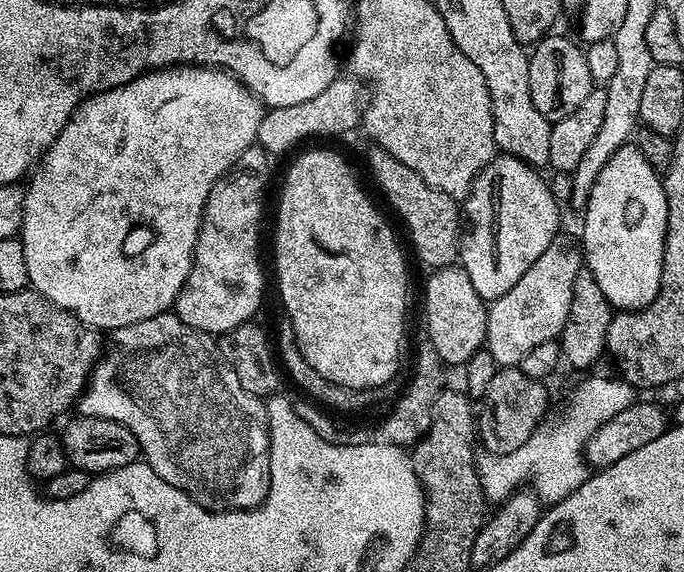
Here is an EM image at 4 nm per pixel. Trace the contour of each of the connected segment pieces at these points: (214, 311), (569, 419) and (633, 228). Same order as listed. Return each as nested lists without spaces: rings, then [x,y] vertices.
[[[259,146],[248,148],[236,165],[210,190],[198,230],[198,242],[190,274],[174,305],[174,315],[186,326],[219,338],[225,332],[249,323],[260,308],[264,296],[264,272],[260,269],[260,219],[264,216],[264,191],[268,188],[269,153]]]
[[[592,376],[584,380],[572,392],[568,400],[568,412],[564,412],[553,424],[545,423],[526,442],[505,456],[484,454],[476,464],[476,473],[480,475],[480,485],[484,488],[485,501],[503,502],[513,492],[523,489],[527,480],[536,479],[534,491],[545,505],[557,504],[566,498],[590,475],[589,465],[584,459],[584,447],[590,442],[594,430],[614,414],[622,414],[634,403],[634,389],[623,378],[611,380],[608,376]]]
[[[634,146],[619,148],[602,167],[590,190],[588,205],[583,209],[584,240],[582,251],[586,271],[594,274],[602,294],[606,294],[608,303],[616,310],[638,312],[650,306],[660,289],[662,282],[662,262],[664,261],[664,243],[668,225],[668,203],[664,193],[661,173],[653,170],[650,162]]]

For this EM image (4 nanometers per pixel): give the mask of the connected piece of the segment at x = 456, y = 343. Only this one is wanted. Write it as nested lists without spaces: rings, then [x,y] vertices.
[[[459,266],[437,268],[424,284],[424,324],[428,327],[427,343],[445,365],[463,366],[475,352],[485,347],[488,304],[474,290],[470,274]]]

